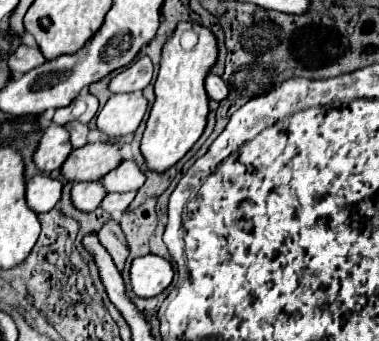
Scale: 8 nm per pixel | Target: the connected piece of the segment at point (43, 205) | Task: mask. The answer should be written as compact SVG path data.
M44 174L26 180L26 202L28 208L34 210L36 214L52 210L60 200L60 192L62 192L60 180L48 178Z

